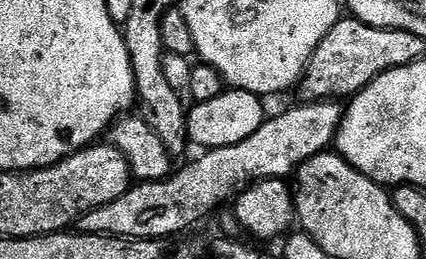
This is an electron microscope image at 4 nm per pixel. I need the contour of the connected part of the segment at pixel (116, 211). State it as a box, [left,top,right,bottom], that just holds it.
[77,101,345,241]

